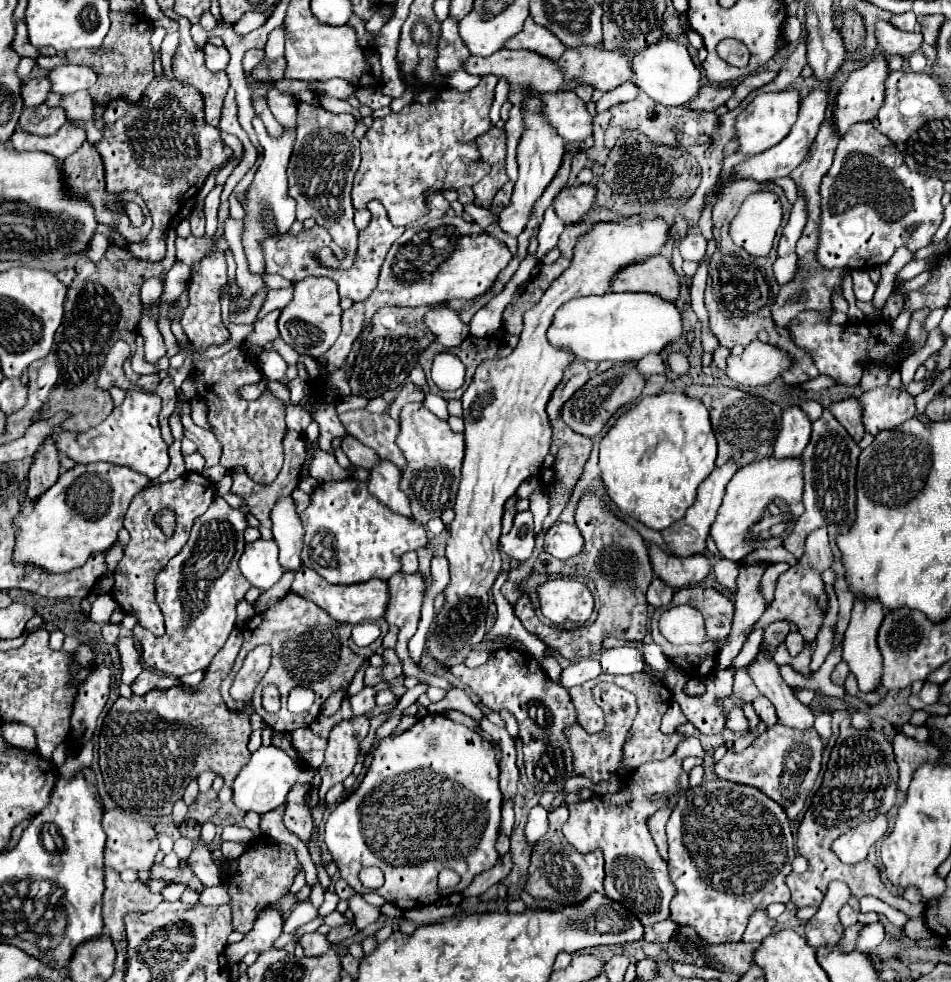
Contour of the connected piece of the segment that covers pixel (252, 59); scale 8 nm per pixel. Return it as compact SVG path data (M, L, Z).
M264 50L246 51L242 60L243 69L247 76L251 77L251 72L258 65L265 55Z

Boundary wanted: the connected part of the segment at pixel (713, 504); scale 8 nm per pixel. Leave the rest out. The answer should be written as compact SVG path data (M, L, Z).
M726 462L722 468L716 468L700 484L696 502L692 504L692 508L688 508L686 516L680 522L674 522L668 530L662 530L662 538L664 538L670 554L676 554L676 556L694 556L694 554L702 554L704 552L704 548L706 548L706 536L708 536L710 526L712 526L714 518L716 518L716 510L720 508L724 490L726 490L726 486L728 486L728 482L730 482L730 478L734 476L736 470L738 470L736 464L732 464L732 462Z

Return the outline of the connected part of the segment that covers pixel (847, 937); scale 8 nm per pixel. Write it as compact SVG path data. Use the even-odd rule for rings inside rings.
M857 923L844 930L842 940L840 940L840 946L846 951L852 951L855 949L856 940L860 930L864 927L864 924Z

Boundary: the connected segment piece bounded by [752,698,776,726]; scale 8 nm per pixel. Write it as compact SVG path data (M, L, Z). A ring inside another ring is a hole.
M758 698L758 700L752 700L752 706L754 706L756 714L758 714L768 726L774 726L774 722L776 722L776 712L772 710L772 704L770 704L770 702L760 702L760 698Z

